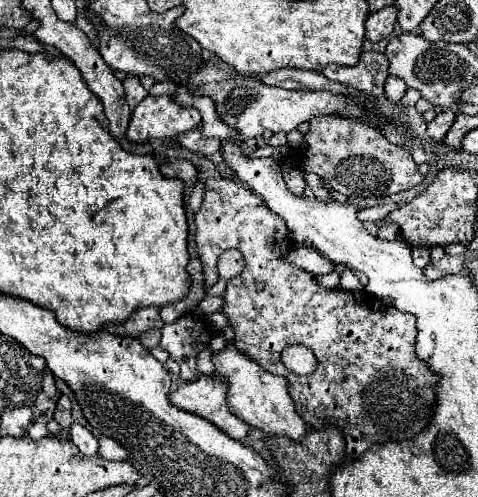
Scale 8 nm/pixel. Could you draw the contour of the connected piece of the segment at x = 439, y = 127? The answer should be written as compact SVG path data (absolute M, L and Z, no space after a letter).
M444 109L444 111L438 111L438 115L434 117L434 121L428 123L428 135L436 141L442 141L444 135L448 133L448 129L452 127L456 119L456 113L450 111L450 109Z

